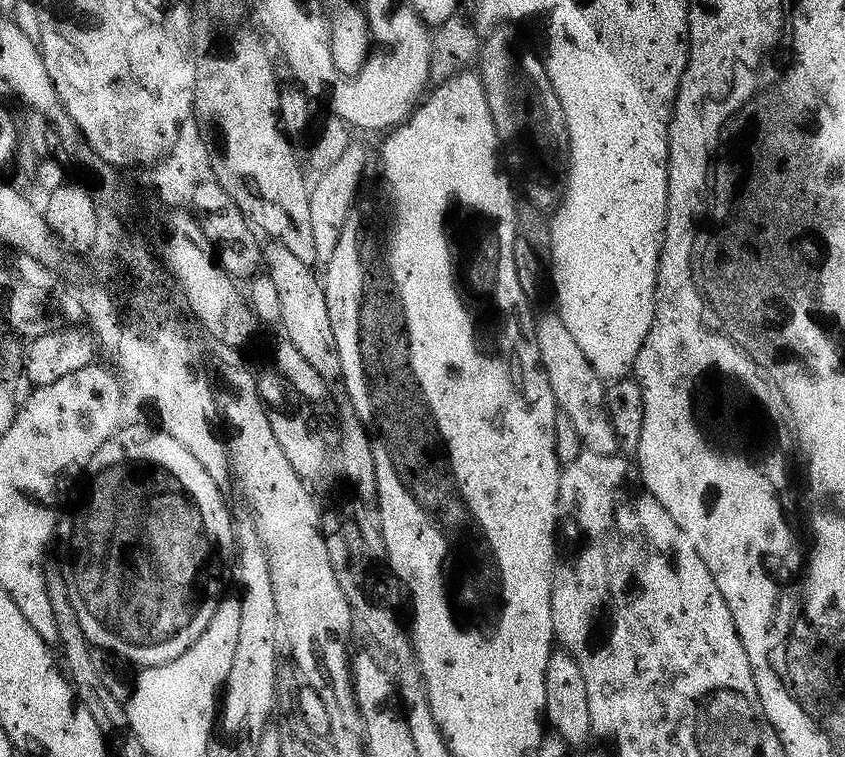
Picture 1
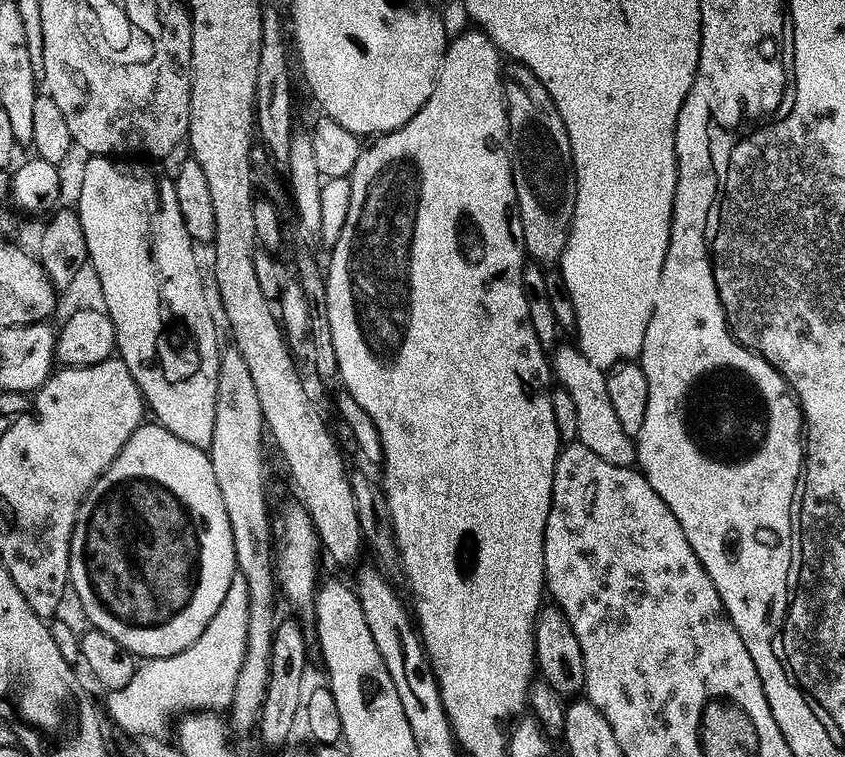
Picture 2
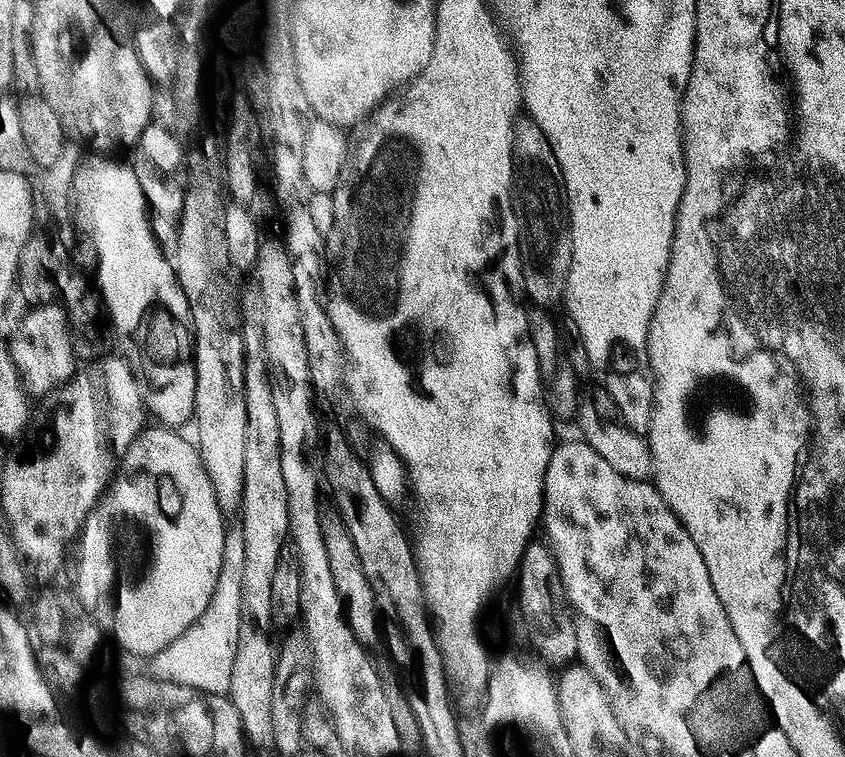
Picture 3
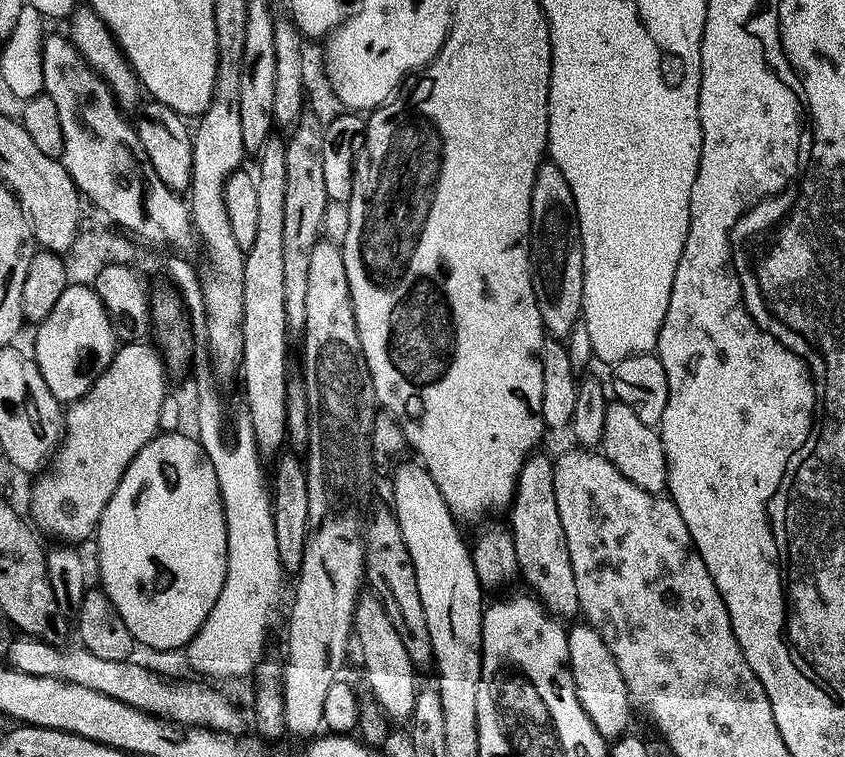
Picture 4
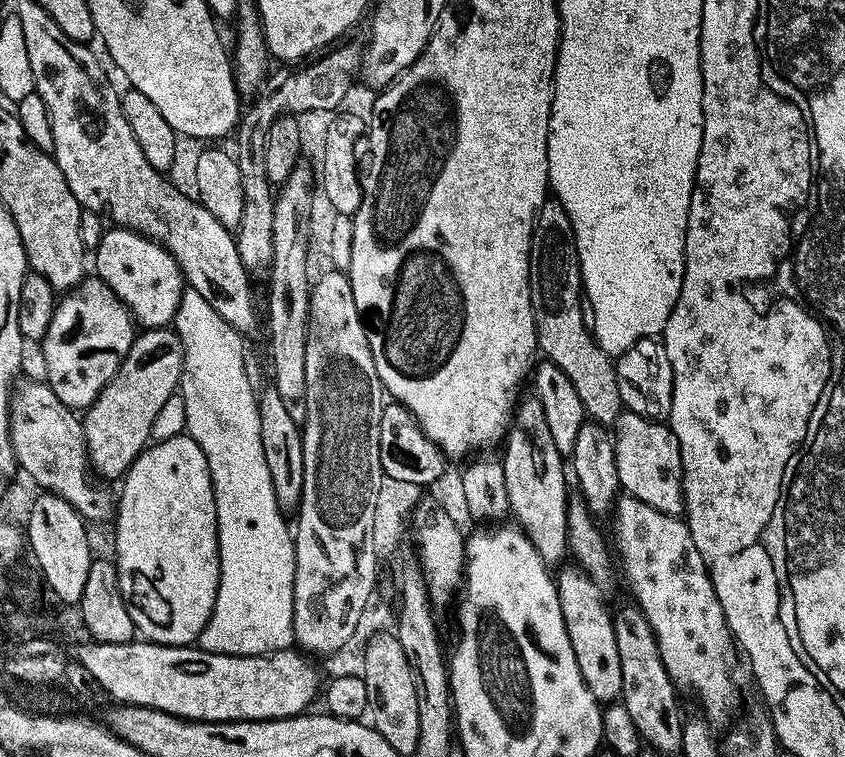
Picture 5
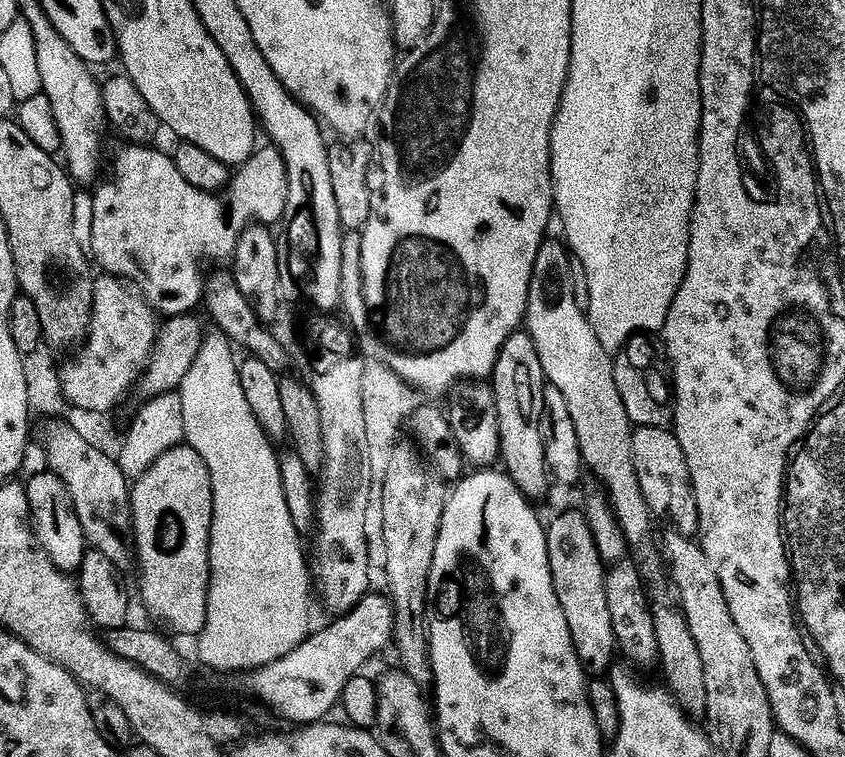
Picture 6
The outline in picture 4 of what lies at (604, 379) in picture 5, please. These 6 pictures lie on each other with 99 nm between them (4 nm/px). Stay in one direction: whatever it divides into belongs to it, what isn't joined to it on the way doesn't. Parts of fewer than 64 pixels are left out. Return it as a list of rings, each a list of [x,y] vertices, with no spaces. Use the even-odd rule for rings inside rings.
[[[551,162],[541,163],[530,190],[528,261],[532,267],[534,298],[538,302],[538,314],[544,323],[545,333],[552,338],[567,338],[574,322],[581,319],[584,307],[584,251],[580,245],[574,194],[570,190],[566,178],[562,178],[558,166]]]

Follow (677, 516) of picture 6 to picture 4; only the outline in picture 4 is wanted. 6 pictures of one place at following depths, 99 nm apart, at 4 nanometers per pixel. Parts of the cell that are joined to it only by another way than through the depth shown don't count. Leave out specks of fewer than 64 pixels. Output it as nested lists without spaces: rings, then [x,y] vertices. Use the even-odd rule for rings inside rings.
[[[613,399],[605,406],[605,430],[601,438],[602,455],[634,486],[647,492],[663,493],[668,487],[668,459],[660,441],[660,433],[653,425],[641,422],[638,414],[626,402]]]

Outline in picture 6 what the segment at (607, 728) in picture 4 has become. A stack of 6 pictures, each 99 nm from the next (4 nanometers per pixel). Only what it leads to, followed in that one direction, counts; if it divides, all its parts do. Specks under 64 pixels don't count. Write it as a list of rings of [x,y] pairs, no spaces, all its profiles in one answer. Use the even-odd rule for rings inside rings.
[[[580,510],[560,512],[552,521],[547,521],[544,537],[554,594],[558,594],[562,614],[566,614],[566,626],[570,626],[570,638],[574,642],[580,666],[592,674],[603,673],[603,668],[608,670],[613,667],[612,654],[614,655],[616,642],[606,604],[605,566],[599,558],[587,518]]]

